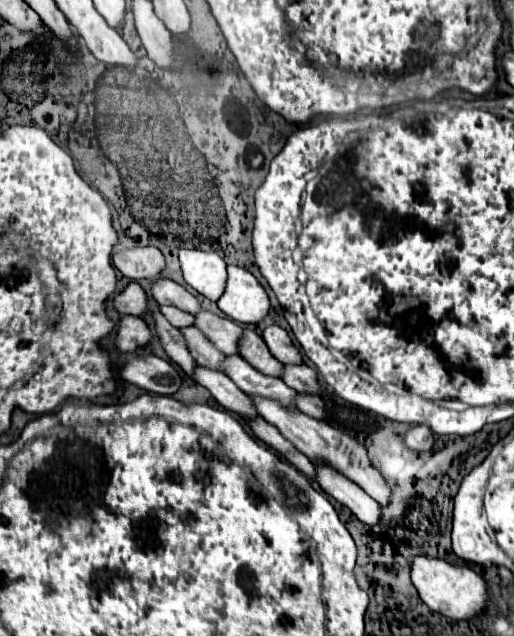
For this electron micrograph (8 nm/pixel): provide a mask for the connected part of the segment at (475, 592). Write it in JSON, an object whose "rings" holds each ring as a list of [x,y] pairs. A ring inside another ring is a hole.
{"rings":[[[418,556],[412,562],[412,582],[422,598],[422,602],[448,618],[454,620],[462,620],[462,618],[470,618],[480,614],[482,610],[486,610],[486,582],[480,574],[476,574],[472,568],[468,566],[452,566],[444,560],[436,560],[436,558],[426,558],[426,556]]]}

